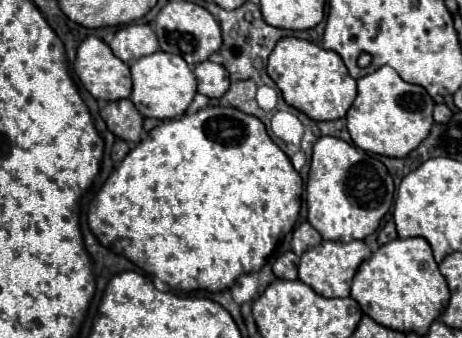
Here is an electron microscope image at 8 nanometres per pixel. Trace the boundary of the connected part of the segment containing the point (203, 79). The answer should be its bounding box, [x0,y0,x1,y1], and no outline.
[194,61,230,99]

